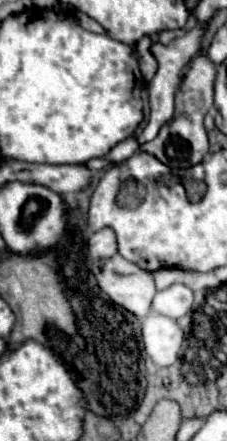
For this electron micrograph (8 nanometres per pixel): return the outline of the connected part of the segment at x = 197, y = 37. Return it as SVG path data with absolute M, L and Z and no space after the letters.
M197 25L197 27L195 27L193 31L189 31L187 35L179 37L179 39L173 39L167 47L161 45L161 43L153 43L151 49L153 49L153 55L155 55L155 59L157 59L157 63L159 63L159 69L157 69L155 77L153 77L153 79L149 81L149 85L147 85L147 87L149 87L149 107L151 107L151 115L149 115L149 123L147 123L147 127L143 129L141 137L137 137L139 143L147 143L147 141L155 139L157 133L159 133L159 129L161 129L167 121L171 121L171 117L173 117L173 97L175 97L175 91L179 89L183 69L185 69L185 65L187 65L189 59L191 59L191 49L199 49L203 31L205 31L205 29L203 29L201 25Z

